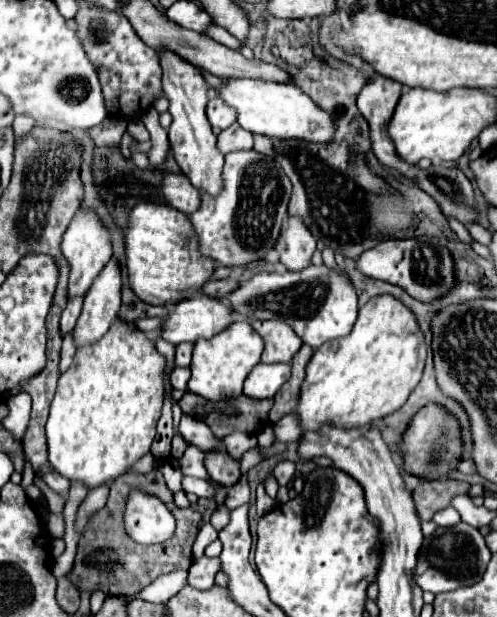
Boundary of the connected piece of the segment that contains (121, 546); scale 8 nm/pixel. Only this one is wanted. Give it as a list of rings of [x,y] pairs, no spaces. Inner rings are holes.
[[[155,468],[149,474],[139,474],[139,472],[127,472],[123,476],[117,478],[115,486],[113,486],[113,494],[107,502],[105,508],[97,510],[97,514],[93,514],[87,524],[85,530],[81,534],[79,540],[79,548],[77,548],[77,556],[75,556],[75,566],[71,576],[77,576],[77,586],[81,590],[103,590],[105,594],[117,594],[117,596],[129,596],[135,594],[137,590],[149,586],[149,582],[153,582],[155,578],[159,578],[165,572],[171,570],[181,570],[181,568],[189,568],[193,562],[191,556],[191,546],[197,538],[199,532],[199,522],[201,522],[201,514],[193,508],[189,510],[181,510],[173,504],[173,494],[167,488],[163,474],[159,472],[159,468]],[[131,488],[145,488],[147,492],[153,492],[157,496],[161,496],[171,512],[175,514],[177,520],[177,532],[173,536],[173,540],[167,540],[165,544],[157,544],[157,546],[143,546],[143,544],[133,544],[123,530],[123,502],[125,496],[129,494]]]

